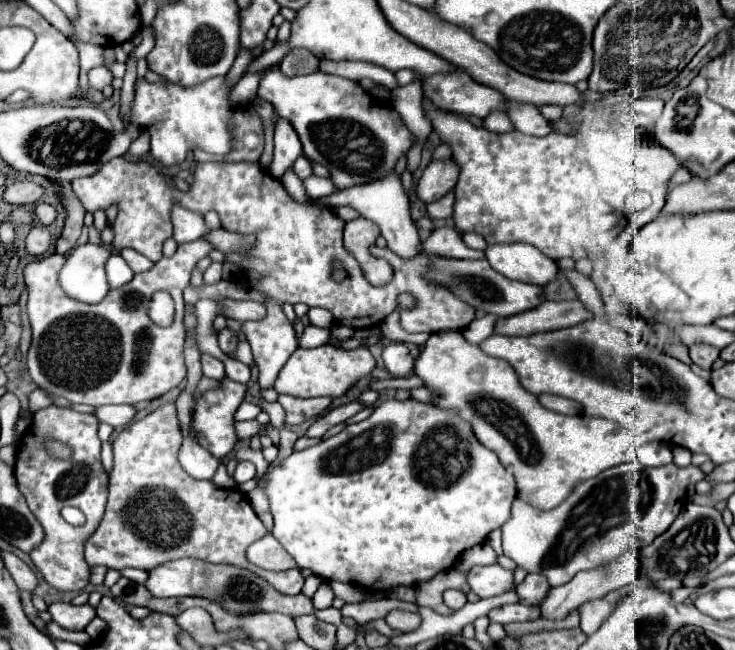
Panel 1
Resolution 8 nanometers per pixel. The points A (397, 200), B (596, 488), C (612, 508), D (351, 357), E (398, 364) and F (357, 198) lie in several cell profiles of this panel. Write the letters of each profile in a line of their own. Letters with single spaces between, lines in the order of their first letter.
A F
B C
D
E

